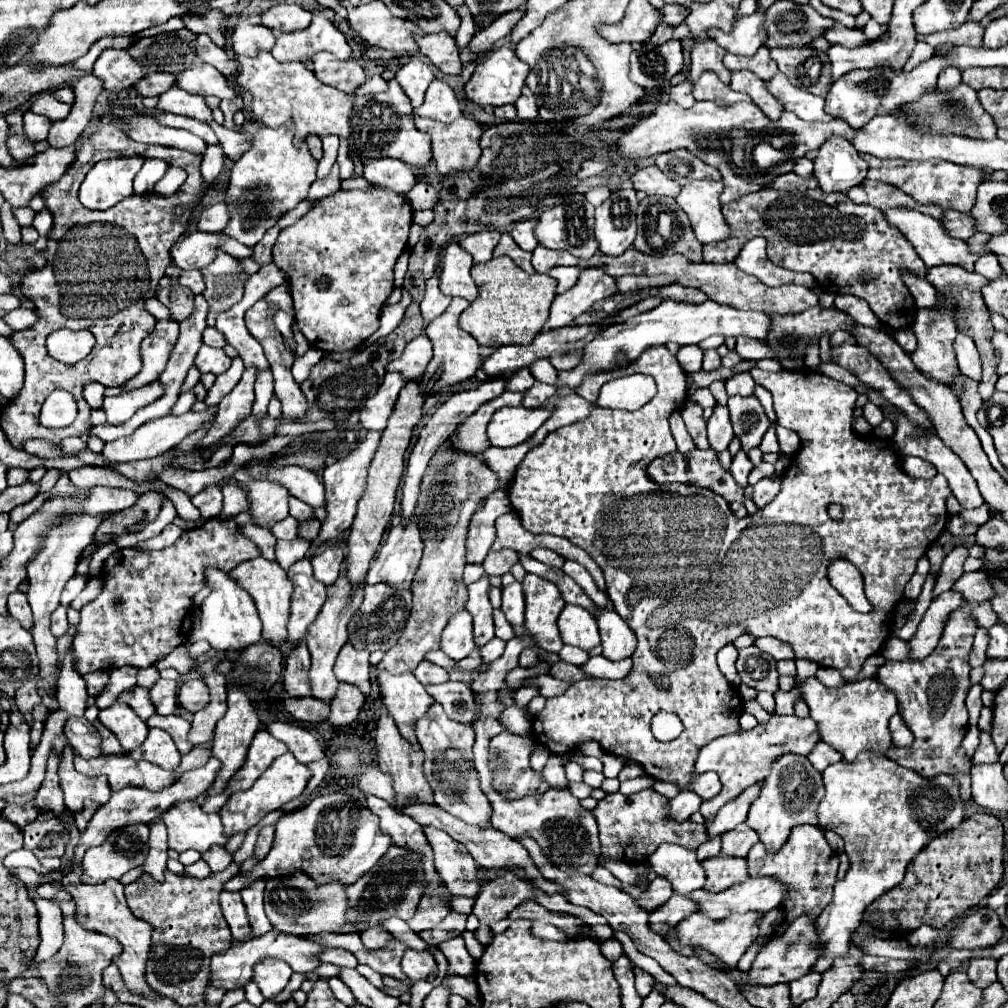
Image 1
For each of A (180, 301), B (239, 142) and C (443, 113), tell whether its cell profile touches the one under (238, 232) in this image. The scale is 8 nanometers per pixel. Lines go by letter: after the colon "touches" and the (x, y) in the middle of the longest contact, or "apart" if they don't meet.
A: apart
B: touches (248, 149)
C: apart

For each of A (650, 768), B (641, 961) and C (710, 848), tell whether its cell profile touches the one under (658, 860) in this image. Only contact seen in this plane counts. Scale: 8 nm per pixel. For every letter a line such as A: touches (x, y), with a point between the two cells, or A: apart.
A: apart
B: apart
C: touches (697, 856)

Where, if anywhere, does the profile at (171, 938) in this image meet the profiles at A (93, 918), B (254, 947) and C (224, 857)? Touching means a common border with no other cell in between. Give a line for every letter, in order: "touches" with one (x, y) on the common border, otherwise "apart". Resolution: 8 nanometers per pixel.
A: touches (151, 940)
B: touches (212, 957)
C: touches (222, 869)

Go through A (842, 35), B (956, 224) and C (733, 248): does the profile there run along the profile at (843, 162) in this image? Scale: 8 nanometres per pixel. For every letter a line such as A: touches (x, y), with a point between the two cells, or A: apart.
A: apart
B: apart
C: touches (825, 190)

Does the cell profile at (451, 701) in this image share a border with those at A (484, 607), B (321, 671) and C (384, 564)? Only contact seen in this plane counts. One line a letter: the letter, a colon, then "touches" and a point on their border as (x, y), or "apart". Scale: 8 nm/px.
A: apart
B: apart
C: apart

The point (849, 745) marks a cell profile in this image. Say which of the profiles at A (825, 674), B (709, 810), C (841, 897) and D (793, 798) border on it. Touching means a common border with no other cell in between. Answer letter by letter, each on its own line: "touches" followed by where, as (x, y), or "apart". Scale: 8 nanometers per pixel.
A: touches (828, 686)
B: touches (817, 726)
C: touches (861, 753)
D: apart

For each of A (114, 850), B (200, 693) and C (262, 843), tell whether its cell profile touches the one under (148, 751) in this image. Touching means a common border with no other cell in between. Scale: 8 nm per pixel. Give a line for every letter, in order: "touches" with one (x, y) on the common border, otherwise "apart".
A: apart
B: apart
C: apart

